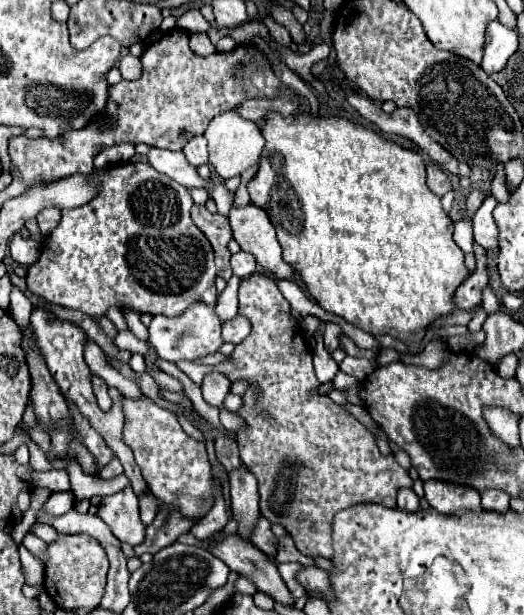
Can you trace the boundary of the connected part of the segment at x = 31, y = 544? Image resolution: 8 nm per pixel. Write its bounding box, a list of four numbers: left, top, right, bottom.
[23,532,45,560]

